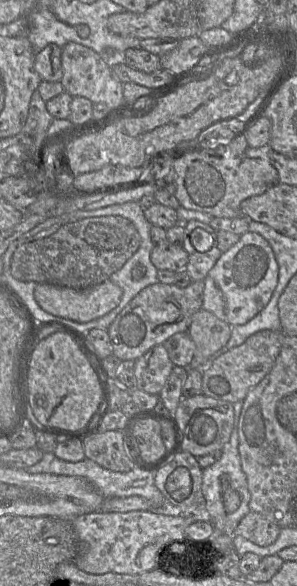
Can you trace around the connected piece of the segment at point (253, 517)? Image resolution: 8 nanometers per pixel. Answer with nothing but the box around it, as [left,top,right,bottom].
[234,511,281,546]

